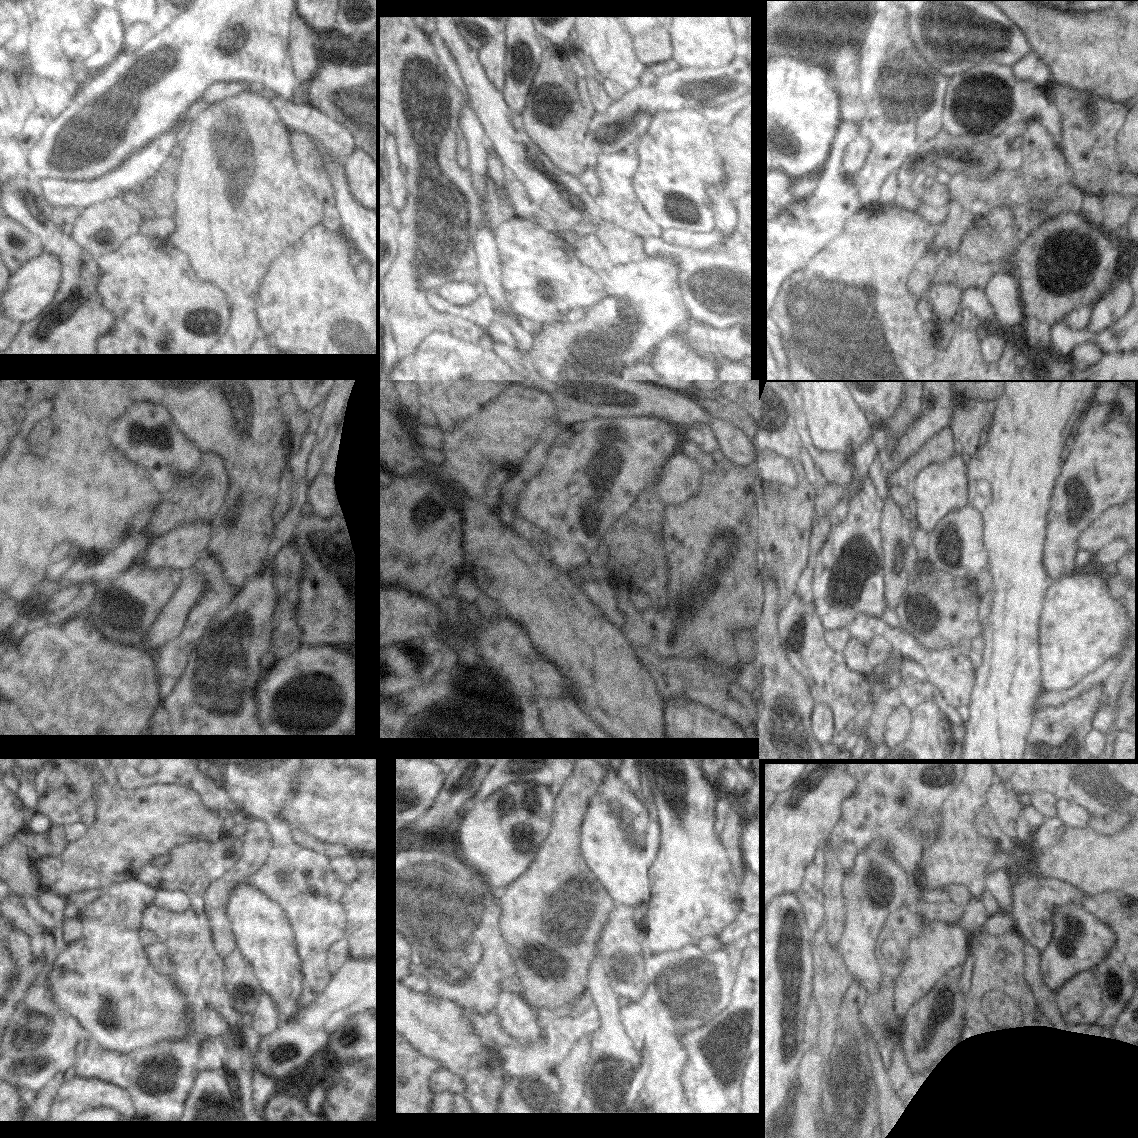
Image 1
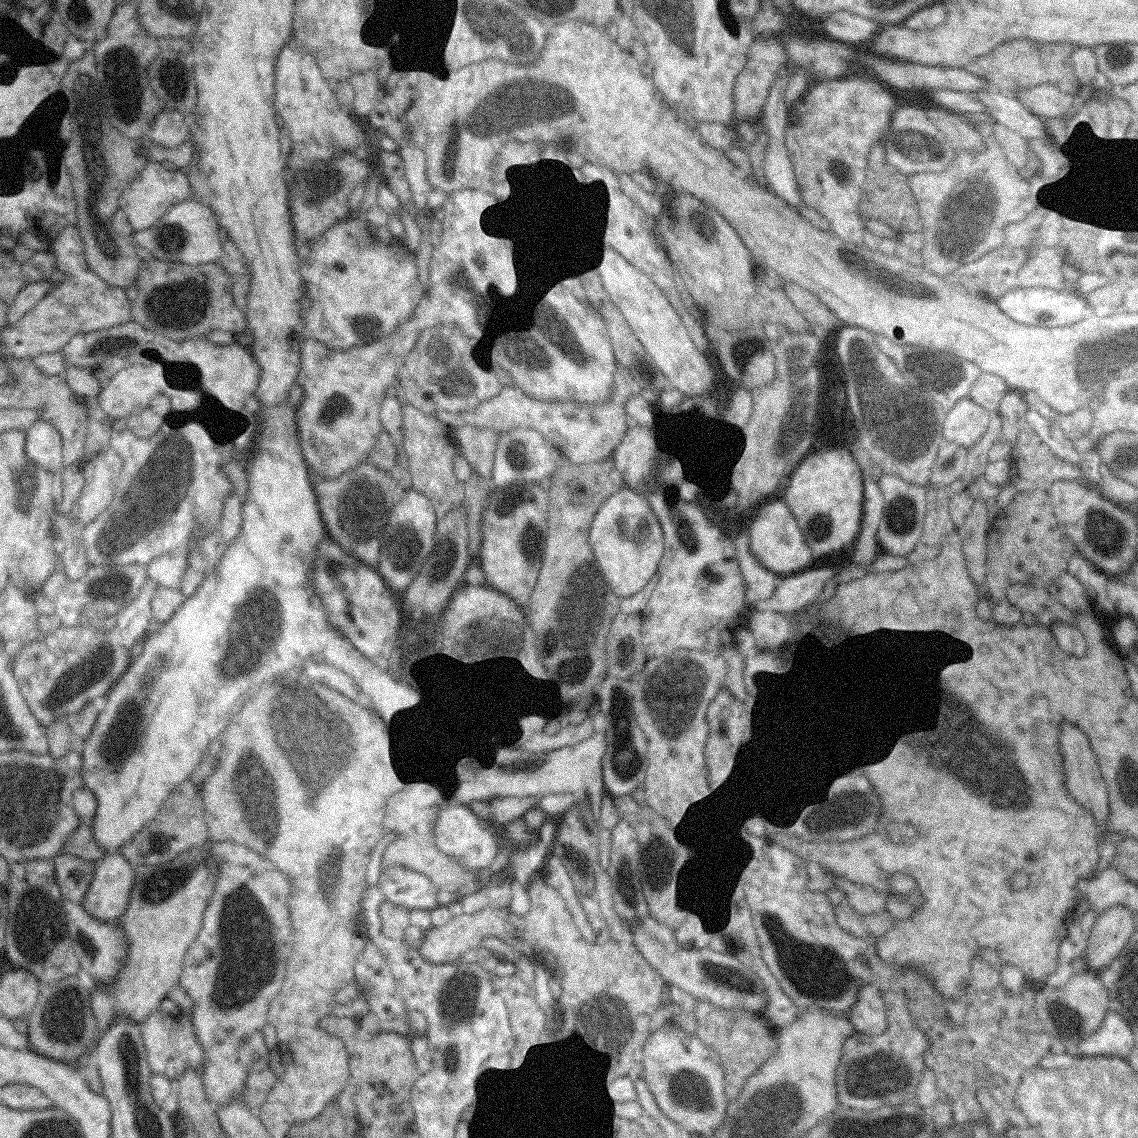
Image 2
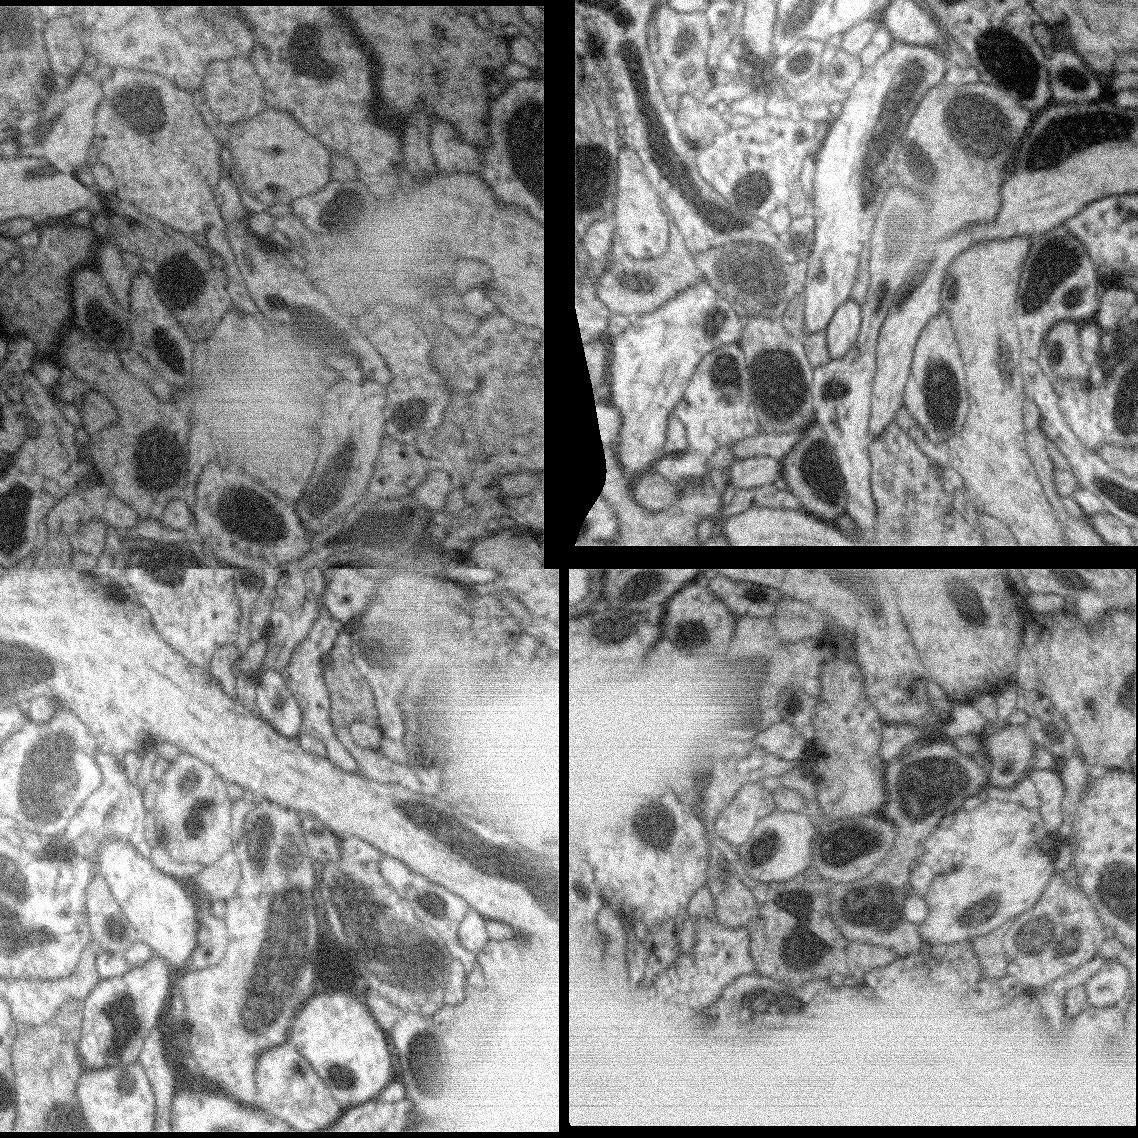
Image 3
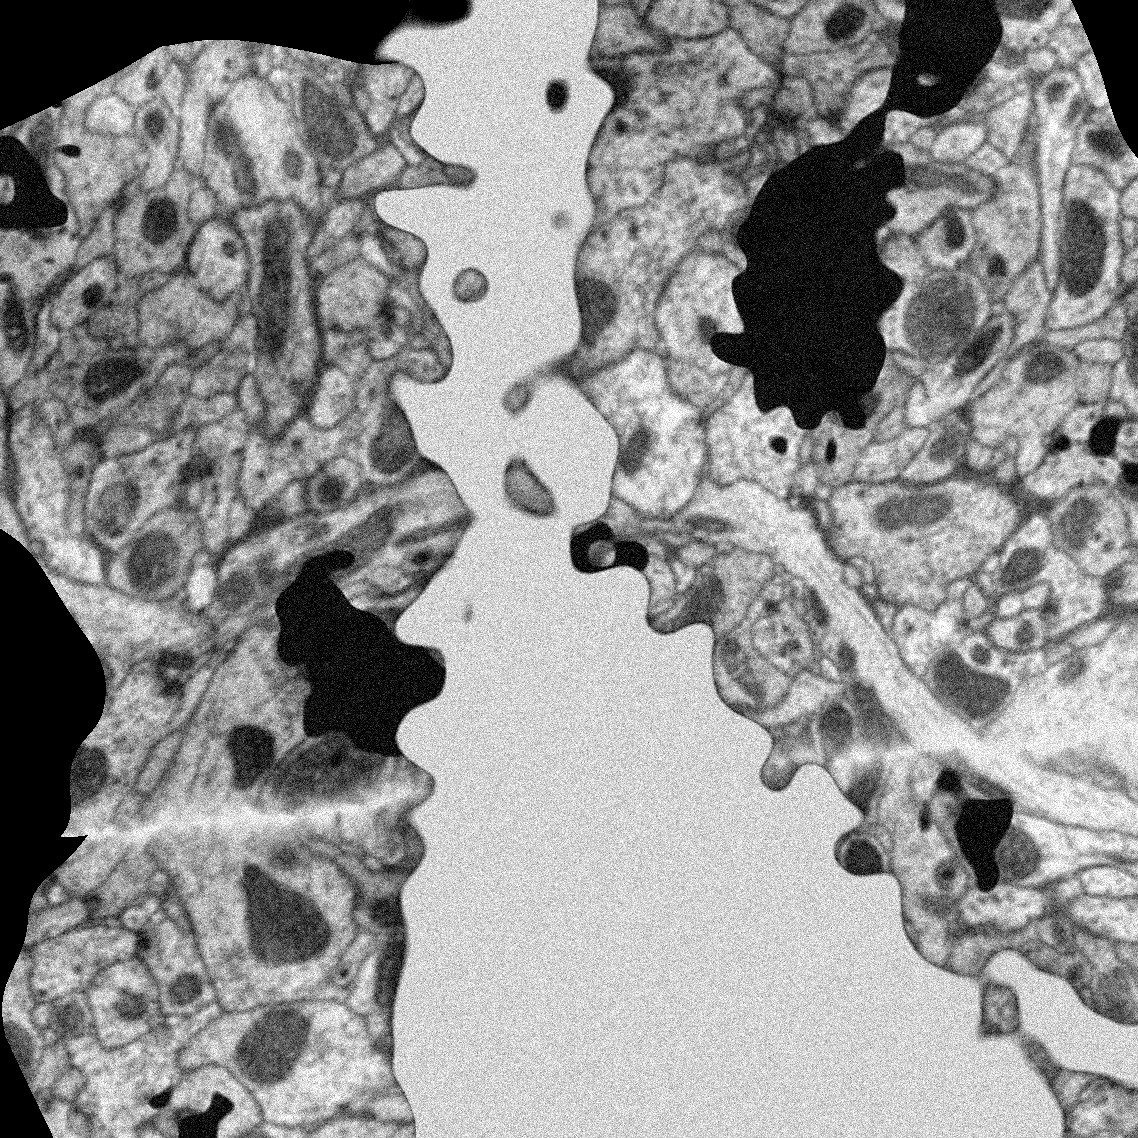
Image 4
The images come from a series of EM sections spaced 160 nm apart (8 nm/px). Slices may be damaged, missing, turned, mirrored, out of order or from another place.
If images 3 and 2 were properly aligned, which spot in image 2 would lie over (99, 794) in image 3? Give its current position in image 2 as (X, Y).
(617, 242)

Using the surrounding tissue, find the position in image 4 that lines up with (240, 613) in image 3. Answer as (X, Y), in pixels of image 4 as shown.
(123, 685)

